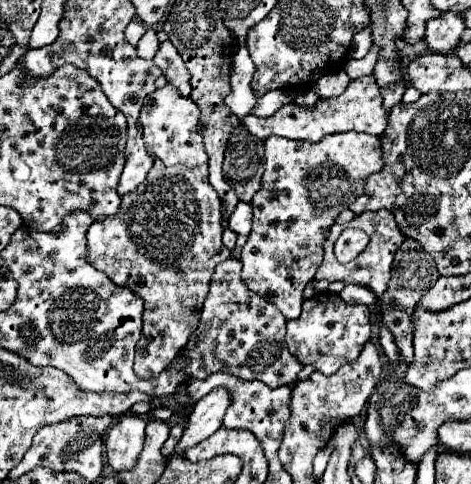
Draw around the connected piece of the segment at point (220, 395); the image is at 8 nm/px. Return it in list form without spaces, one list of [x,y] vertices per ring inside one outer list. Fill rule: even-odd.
[[[212,389],[210,395],[202,397],[200,401],[194,403],[192,413],[188,417],[188,427],[184,429],[184,435],[174,451],[174,455],[184,455],[184,451],[200,441],[204,441],[206,437],[210,437],[214,431],[218,431],[222,427],[222,417],[226,413],[226,409],[230,407],[230,393],[228,389]]]

